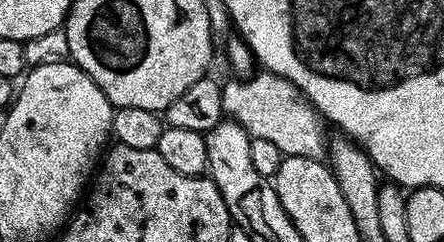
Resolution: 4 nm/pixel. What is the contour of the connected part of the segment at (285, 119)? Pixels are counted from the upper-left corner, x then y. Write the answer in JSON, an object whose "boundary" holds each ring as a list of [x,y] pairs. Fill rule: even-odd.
{"boundary":[[[261,70],[251,77],[232,77],[229,83],[223,84],[223,88],[222,105],[225,116],[242,125],[242,129],[246,129],[253,139],[278,145],[281,156],[293,155],[318,160],[325,158],[325,124],[316,108],[290,81]]]}

